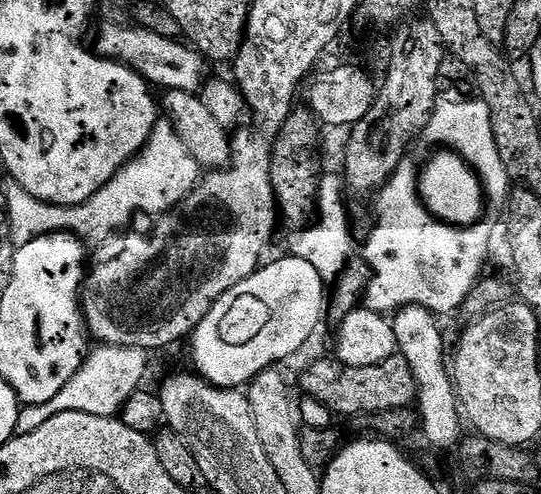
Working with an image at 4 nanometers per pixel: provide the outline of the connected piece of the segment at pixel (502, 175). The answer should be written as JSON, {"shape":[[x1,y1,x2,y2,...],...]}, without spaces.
{"shape":[[440,99,435,102,431,122,427,124,425,138,431,145,439,144,450,152,459,154,474,169,479,180,483,182,483,192,488,206,506,206,509,200,509,178,501,155,497,155,497,143,493,139,493,127,489,107,482,99]]}

